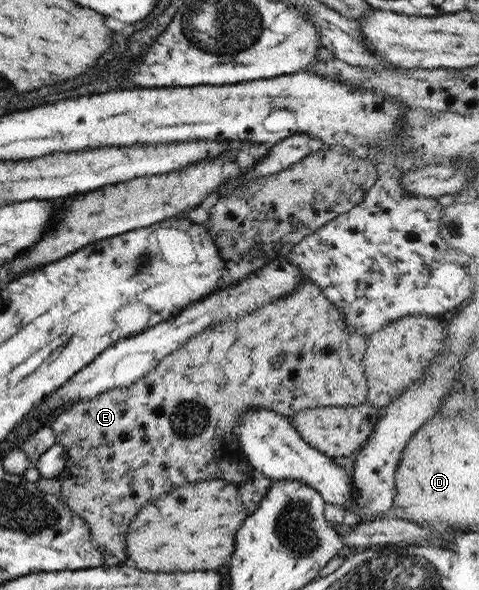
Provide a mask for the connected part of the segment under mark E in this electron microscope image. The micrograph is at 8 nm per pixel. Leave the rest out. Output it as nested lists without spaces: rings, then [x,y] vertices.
[[[304,276],[301,281],[297,282],[299,285],[285,297],[279,297],[276,301],[269,301],[262,307],[238,319],[219,321],[216,325],[207,327],[198,335],[193,335],[186,343],[182,343],[172,353],[164,356],[152,371],[149,371],[138,382],[122,388],[113,388],[90,399],[69,404],[67,405],[68,407],[64,407],[60,413],[52,415],[47,421],[47,425],[54,432],[56,444],[62,446],[67,454],[66,464],[64,464],[63,470],[57,475],[61,487],[58,499],[86,523],[91,543],[98,546],[99,550],[102,550],[107,555],[109,563],[124,563],[124,565],[128,563],[128,561],[124,561],[126,559],[125,539],[128,524],[131,523],[134,516],[146,504],[152,502],[153,499],[158,498],[161,494],[168,493],[185,483],[200,481],[201,479],[223,479],[238,486],[250,478],[247,471],[251,469],[251,465],[247,463],[246,457],[239,448],[237,435],[233,431],[235,429],[234,426],[236,426],[236,420],[244,412],[248,412],[252,408],[265,408],[280,416],[288,417],[311,408],[340,407],[349,409],[350,407],[366,403],[368,387],[361,366],[366,338],[358,333],[353,333],[345,325],[337,307],[334,307],[333,303],[330,303],[330,300],[322,295],[315,283],[304,278]]]

